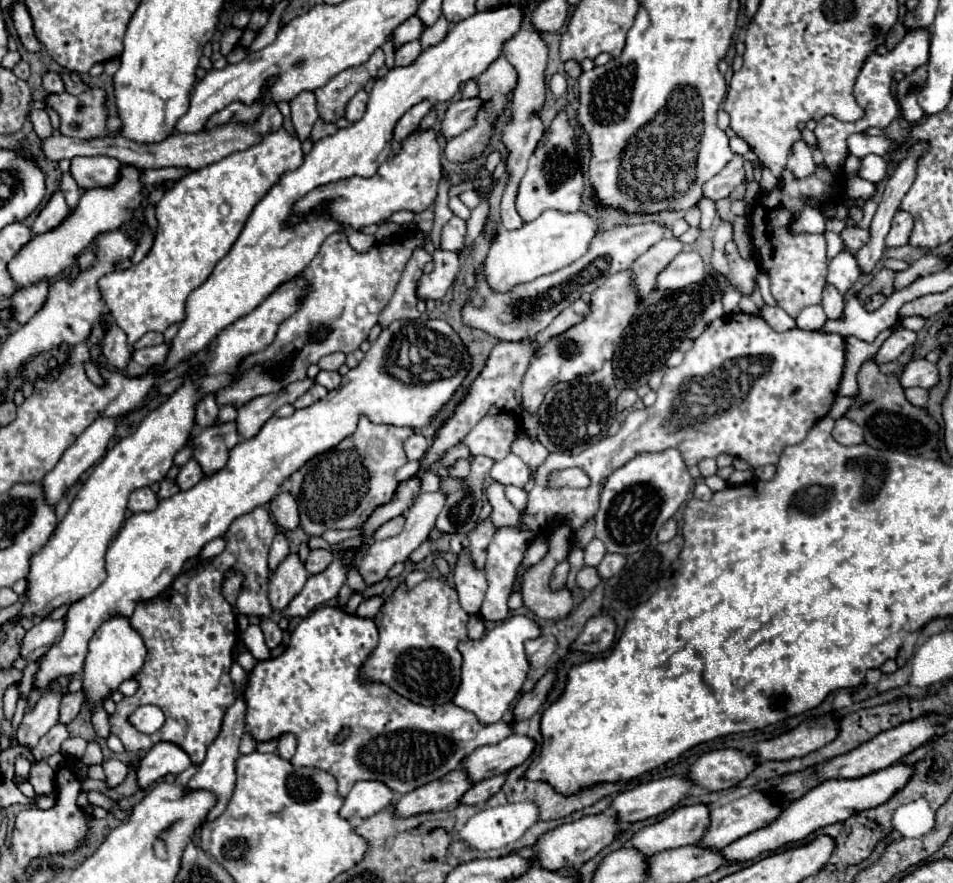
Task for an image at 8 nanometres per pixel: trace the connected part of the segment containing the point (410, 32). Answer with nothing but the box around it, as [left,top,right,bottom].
[393,15,425,49]

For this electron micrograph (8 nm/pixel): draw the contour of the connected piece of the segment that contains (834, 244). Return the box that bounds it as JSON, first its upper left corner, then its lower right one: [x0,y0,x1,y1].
[825,231,843,261]

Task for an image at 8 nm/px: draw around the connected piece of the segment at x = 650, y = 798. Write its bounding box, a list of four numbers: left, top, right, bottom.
[611,775,693,823]

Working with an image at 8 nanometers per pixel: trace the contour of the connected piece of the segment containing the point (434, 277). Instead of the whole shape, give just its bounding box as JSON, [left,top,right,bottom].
[417,249,459,301]

